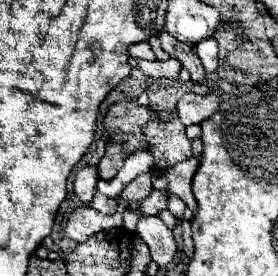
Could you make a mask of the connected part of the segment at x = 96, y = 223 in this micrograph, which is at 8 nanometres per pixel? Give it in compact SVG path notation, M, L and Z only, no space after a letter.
M123 200L118 203L117 212L113 216L100 214L98 210L92 210L90 206L78 206L66 224L66 236L76 242L86 242L92 234L108 230L108 228L122 228L122 214L127 205Z

